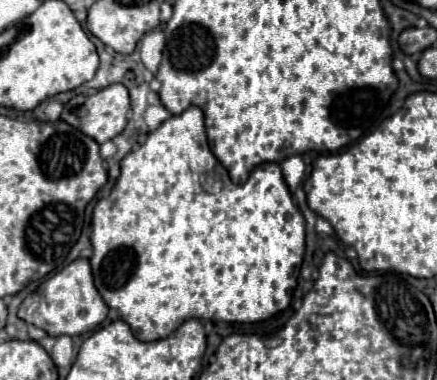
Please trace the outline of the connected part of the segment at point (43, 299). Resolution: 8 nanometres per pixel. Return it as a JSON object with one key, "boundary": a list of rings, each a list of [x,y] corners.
{"boundary":[[[77,258],[71,264],[67,264],[57,274],[45,278],[35,292],[31,292],[23,304],[19,306],[17,316],[29,324],[35,324],[43,328],[49,336],[61,336],[61,334],[83,334],[93,328],[97,328],[107,318],[107,304],[101,300],[101,294],[97,292],[93,284],[93,274],[89,268],[87,258]]]}

